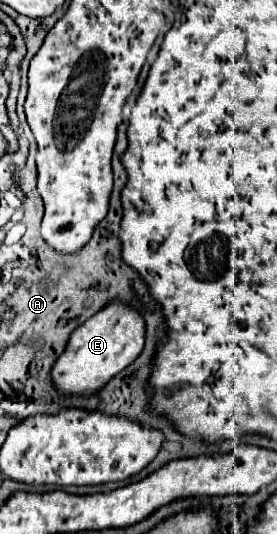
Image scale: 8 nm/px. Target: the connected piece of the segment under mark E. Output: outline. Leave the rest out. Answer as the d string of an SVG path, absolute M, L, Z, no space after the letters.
M121 299L109 301L101 311L71 333L65 353L53 367L53 381L65 393L89 395L103 387L113 375L131 365L145 345L145 319Z

